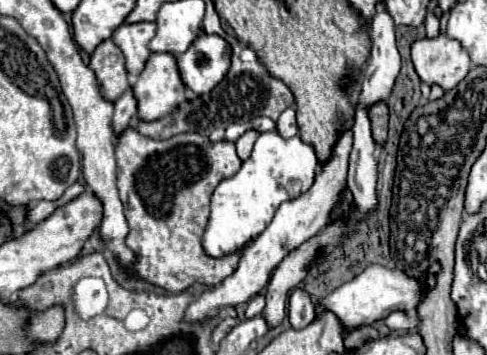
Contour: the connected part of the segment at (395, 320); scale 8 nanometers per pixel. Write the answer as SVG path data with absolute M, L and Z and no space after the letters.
M391 312L383 322L389 330L403 330L403 328L411 330L411 328L417 328L417 324L419 324L417 316L413 316L413 314L407 316L403 312Z

